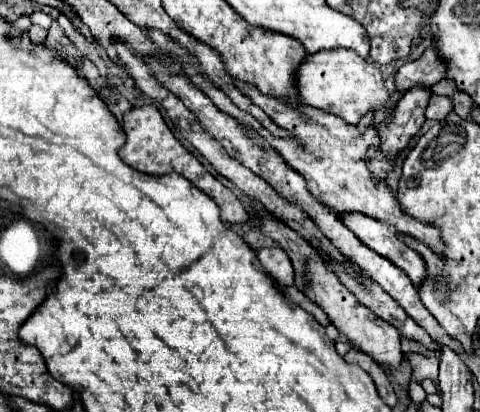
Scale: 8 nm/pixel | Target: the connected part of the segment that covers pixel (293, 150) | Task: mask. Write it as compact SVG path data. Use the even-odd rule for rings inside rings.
M196 78L196 82L200 82L200 86L204 86L204 92L210 94L212 102L216 102L218 108L224 108L226 114L238 118L240 124L252 126L264 140L268 140L270 146L276 148L282 154L282 158L296 172L300 172L306 178L308 190L312 190L312 194L320 202L324 202L326 206L339 213L360 212L370 218L376 218L376 220L388 224L392 230L408 234L414 240L426 244L432 252L436 252L436 254L444 252L444 240L440 238L440 230L434 224L420 222L414 216L406 214L400 208L396 194L390 190L386 178L378 178L378 180L372 178L372 172L368 168L368 150L372 146L376 150L380 150L380 138L378 138L376 128L370 126L364 132L360 132L358 126L346 124L342 118L324 114L322 110L316 110L310 106L304 106L304 116L306 116L306 120L304 120L296 114L296 110L292 110L292 106L284 106L284 102L276 102L276 98L264 98L264 94L260 94L254 86L244 86L244 82L236 82L240 92L244 92L256 106L260 106L278 126L292 130L292 134L298 138L298 140L282 140L282 138L272 136L270 132L266 132L266 128L252 114L248 114L248 112L240 110L236 104L232 104L232 100L228 100L216 86L212 86L212 82L208 82L204 78Z

